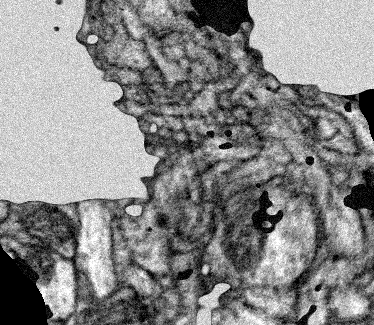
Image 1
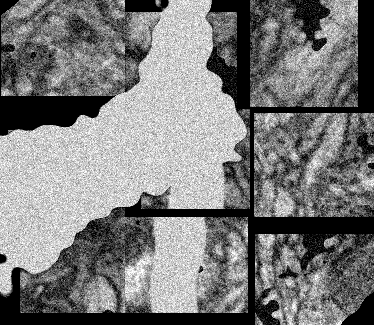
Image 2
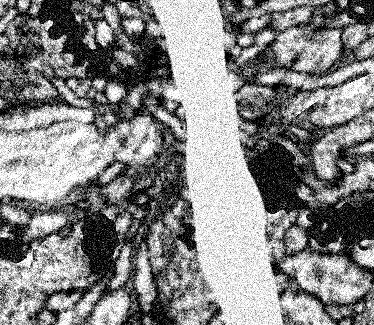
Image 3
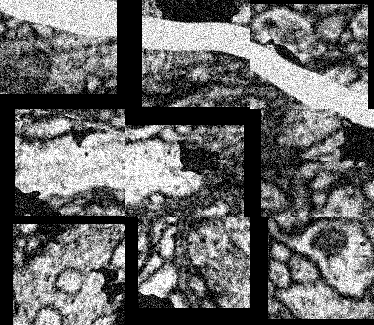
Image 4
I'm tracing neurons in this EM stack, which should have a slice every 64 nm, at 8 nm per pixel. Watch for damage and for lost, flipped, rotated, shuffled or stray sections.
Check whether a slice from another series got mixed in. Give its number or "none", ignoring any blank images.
none

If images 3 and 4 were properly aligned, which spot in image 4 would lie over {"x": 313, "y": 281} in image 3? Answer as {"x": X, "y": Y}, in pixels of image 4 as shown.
{"x": 301, "y": 307}

